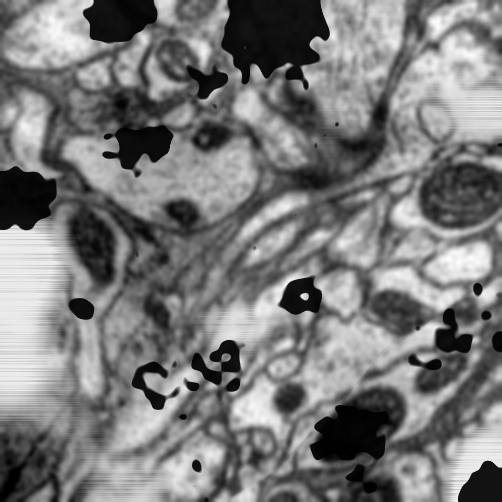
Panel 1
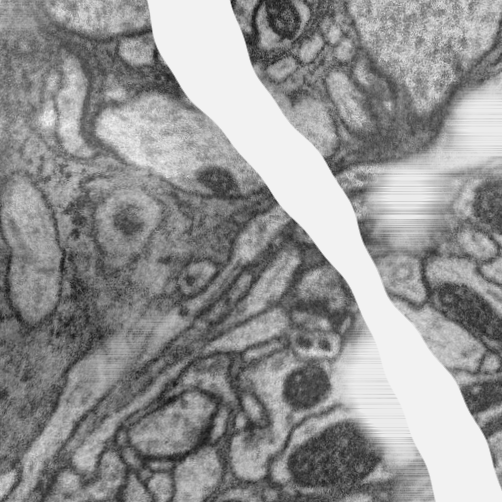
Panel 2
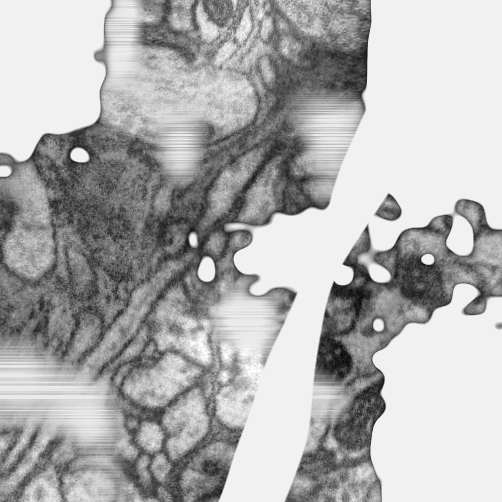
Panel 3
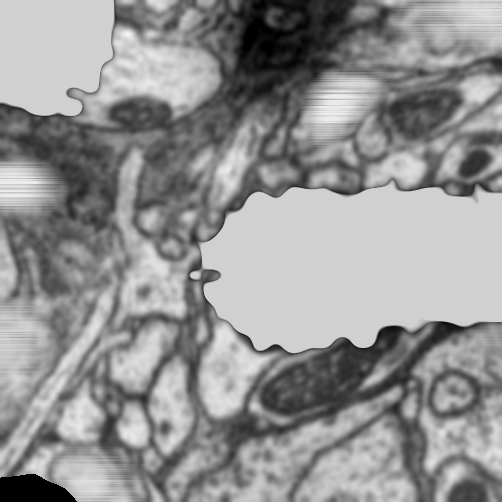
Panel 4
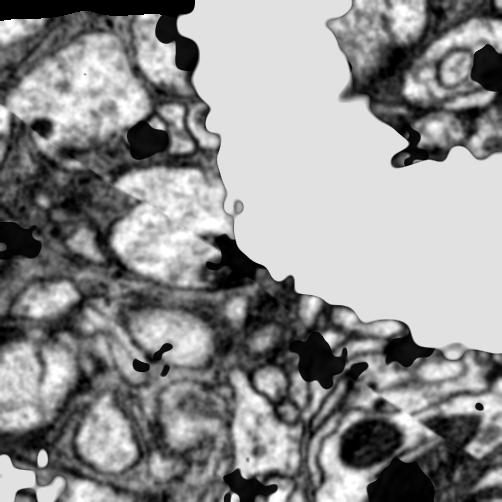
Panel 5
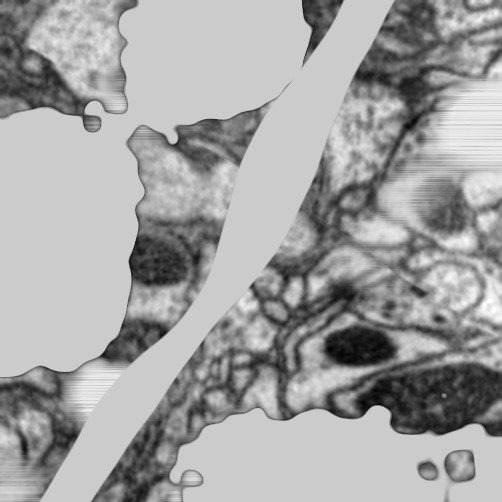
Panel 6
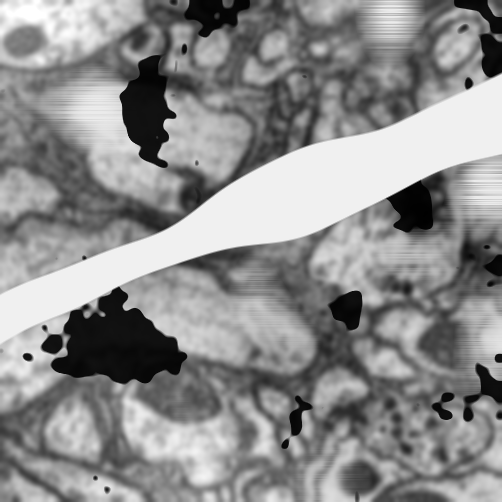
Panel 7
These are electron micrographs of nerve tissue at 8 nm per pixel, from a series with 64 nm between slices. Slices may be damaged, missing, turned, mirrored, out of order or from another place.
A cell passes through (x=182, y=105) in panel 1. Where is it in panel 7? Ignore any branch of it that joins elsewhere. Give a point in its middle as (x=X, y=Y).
(x=254, y=73)

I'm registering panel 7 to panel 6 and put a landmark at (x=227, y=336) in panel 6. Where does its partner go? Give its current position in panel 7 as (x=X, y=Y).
(x=240, y=458)

